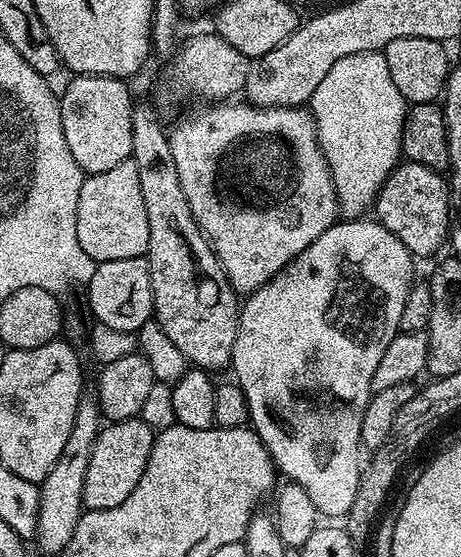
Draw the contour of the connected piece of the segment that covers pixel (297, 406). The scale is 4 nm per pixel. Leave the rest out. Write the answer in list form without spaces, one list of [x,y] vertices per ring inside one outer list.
[[[343,218],[329,225],[308,248],[301,250],[301,254],[294,256],[276,276],[272,276],[268,284],[263,284],[242,301],[239,329],[237,330],[237,338],[233,342],[233,354],[229,368],[230,371],[235,371],[236,377],[234,376],[234,379],[247,400],[250,427],[259,436],[260,442],[267,447],[267,453],[271,455],[276,469],[282,475],[284,472],[287,475],[284,477],[290,483],[301,486],[301,490],[305,490],[305,494],[309,494],[309,499],[312,500],[313,506],[317,506],[320,517],[346,517],[347,511],[353,506],[353,498],[357,498],[357,486],[361,471],[359,452],[361,453],[363,442],[361,418],[373,395],[371,383],[375,377],[377,362],[381,362],[389,342],[393,342],[393,338],[400,335],[401,310],[405,310],[405,298],[409,298],[409,290],[413,283],[411,263],[413,263],[413,257],[405,246],[401,246],[401,238],[393,238],[393,234],[389,234],[389,230],[385,230],[385,226],[378,220],[374,218]]]

